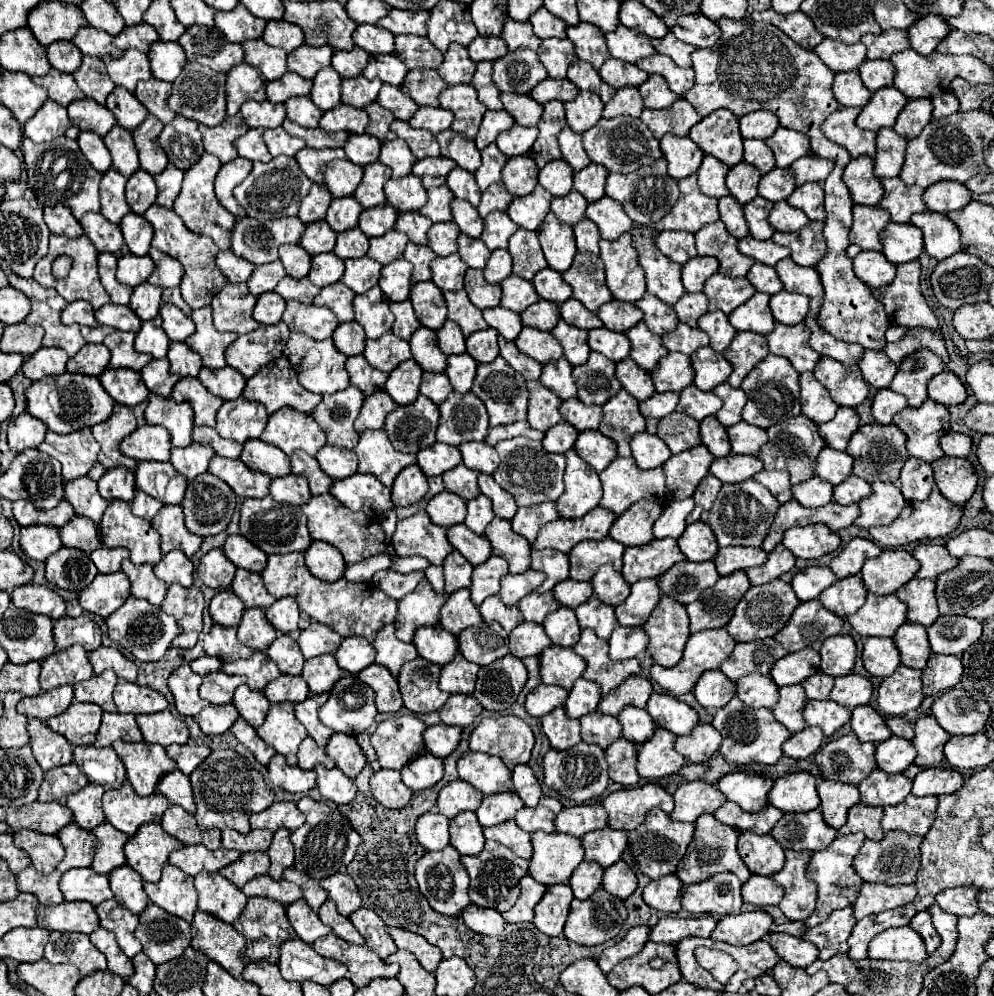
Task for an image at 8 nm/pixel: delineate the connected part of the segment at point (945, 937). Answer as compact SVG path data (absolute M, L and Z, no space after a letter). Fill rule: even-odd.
M937 904L931 906L929 914L931 914L931 922L933 922L935 930L941 936L941 944L937 948L937 966L939 966L955 952L955 944L957 944L957 916L943 912Z

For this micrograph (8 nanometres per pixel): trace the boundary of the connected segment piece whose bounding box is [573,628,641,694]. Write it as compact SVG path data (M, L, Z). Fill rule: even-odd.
M587 628L581 630L581 640L573 646L573 650L579 656L583 656L585 662L587 662L583 678L597 682L601 686L603 694L617 688L627 676L641 672L637 658L613 662L609 658L609 644L605 640L599 640L595 636L595 632L591 632Z

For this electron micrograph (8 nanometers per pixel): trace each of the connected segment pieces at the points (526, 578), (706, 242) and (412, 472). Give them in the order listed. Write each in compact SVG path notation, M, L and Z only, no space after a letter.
M527 570L523 574L507 574L501 580L501 592L499 598L505 606L515 606L523 596L531 594L543 584L545 576L537 570Z
M721 220L703 226L697 234L697 252L699 256L713 256L719 260L719 272L731 278L745 276L755 260L743 256L737 250L737 238L731 236Z
M407 466L403 468L391 488L391 500L395 506L411 506L417 500L421 500L427 492L427 478L421 472L421 468L415 466Z

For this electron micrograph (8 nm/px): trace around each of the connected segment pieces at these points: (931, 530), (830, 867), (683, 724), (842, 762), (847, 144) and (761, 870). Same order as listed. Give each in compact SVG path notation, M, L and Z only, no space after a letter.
M937 488L931 492L931 496L925 502L907 502L903 512L887 526L875 526L869 530L871 538L887 548L897 548L907 542L919 542L919 540L929 540L929 538L939 538L951 534L961 520L961 508L957 504L951 504Z
M859 832L859 834L837 836L837 838L831 842L831 846L827 846L825 850L813 852L813 856L811 856L811 860L809 860L807 868L805 868L805 876L817 884L817 906L815 906L815 912L805 920L805 926L807 926L807 928L813 928L813 926L817 926L819 922L823 922L833 910L851 906L853 900L857 898L857 888L863 884L863 880L861 880L859 874L853 870L851 862L853 862L853 858L857 856L859 848L863 846L863 840L865 840L865 836L863 836L861 832Z
M653 694L647 702L647 712L651 714L657 726L667 728L677 736L689 734L693 726L699 722L697 712L689 704L669 694Z
M849 732L825 744L815 754L815 762L823 778L843 780L845 784L857 786L861 780L865 780L867 774L877 768L873 752L873 742L859 742L855 732Z
M839 108L825 120L821 130L827 140L843 146L851 158L857 158L861 154L875 156L875 132L861 130L855 124L859 112L861 108Z
M741 832L739 856L743 858L751 874L759 874L759 876L773 876L785 864L783 848L769 834L759 836L753 832Z

